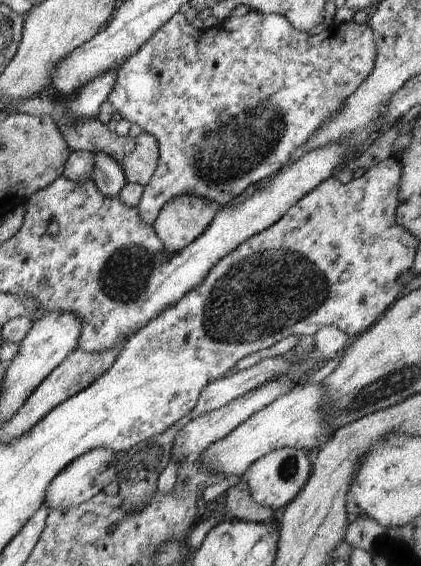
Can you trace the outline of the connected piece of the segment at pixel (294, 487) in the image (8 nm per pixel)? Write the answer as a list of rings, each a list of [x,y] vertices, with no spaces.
[[[295,448],[273,450],[252,463],[242,474],[239,481],[248,485],[251,497],[263,507],[277,510],[289,505],[303,489],[312,472],[307,451]]]

